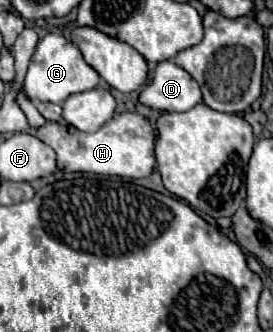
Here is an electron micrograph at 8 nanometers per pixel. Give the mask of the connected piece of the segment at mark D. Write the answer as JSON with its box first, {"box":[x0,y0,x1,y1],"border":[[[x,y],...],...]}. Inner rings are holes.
{"box":[139,62,201,112],"border":[[[159,62],[151,82],[139,92],[143,106],[163,112],[185,112],[201,102],[199,84],[175,62]]]}

